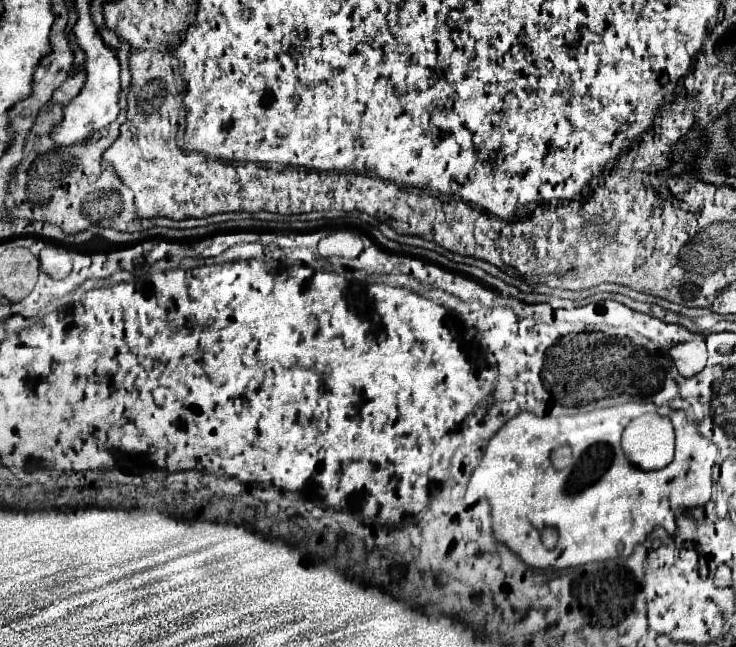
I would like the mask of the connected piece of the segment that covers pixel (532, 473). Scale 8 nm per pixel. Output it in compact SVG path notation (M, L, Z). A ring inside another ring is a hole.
M630 402L618 404L610 408L598 408L584 414L574 416L558 416L558 418L538 418L532 412L522 412L510 418L490 440L484 458L474 470L464 500L474 504L478 498L488 498L492 506L492 530L498 542L506 544L512 552L516 552L528 566L546 568L546 570L566 570L574 566L582 566L588 562L610 560L618 556L630 556L634 544L644 542L646 536L656 528L662 526L668 534L676 532L674 512L682 506L694 508L704 506L710 500L712 490L712 466L716 462L716 446L704 438L696 424L682 412L672 408L656 408L650 402ZM648 412L666 412L676 430L676 454L670 466L654 472L644 472L632 466L622 448L620 436L628 422L634 418L648 414ZM558 444L568 444L572 448L572 464L558 470L554 468L550 454ZM544 526L554 526L560 532L558 546L554 550L540 552L540 530Z

